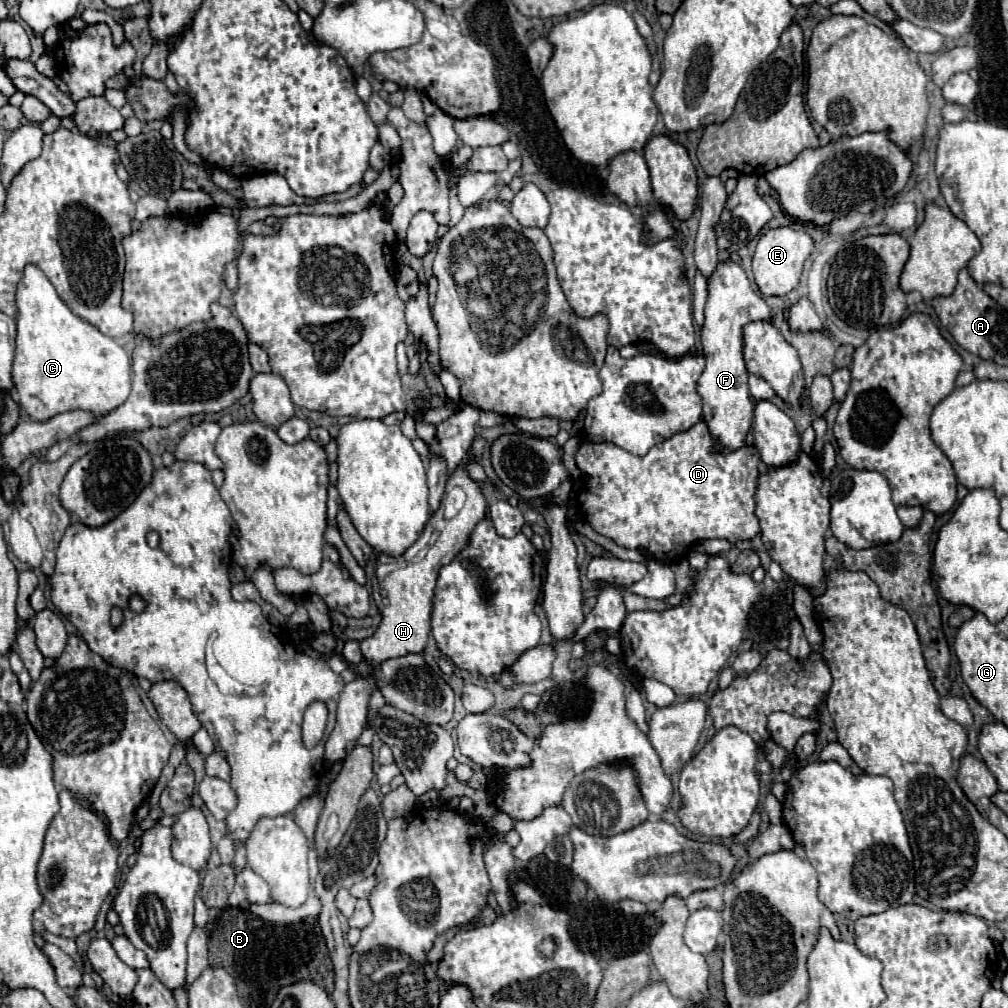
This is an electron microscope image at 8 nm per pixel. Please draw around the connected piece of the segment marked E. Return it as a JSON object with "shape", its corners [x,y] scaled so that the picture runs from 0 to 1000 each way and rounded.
{"shape":[[[769,225],[761,227],[749,247],[747,253],[747,273],[757,293],[781,293],[785,287],[793,283],[793,275],[797,269],[797,261],[807,249],[807,237],[799,229],[789,229],[785,225]]]}

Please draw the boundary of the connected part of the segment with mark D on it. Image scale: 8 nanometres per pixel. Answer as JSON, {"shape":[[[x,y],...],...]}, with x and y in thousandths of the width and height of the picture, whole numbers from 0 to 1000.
{"shape":[[[693,418],[686,428],[668,432],[666,438],[650,441],[640,453],[630,453],[606,439],[588,439],[580,436],[572,447],[572,463],[580,469],[582,477],[572,495],[584,521],[622,545],[636,545],[636,549],[654,555],[656,559],[672,559],[680,553],[684,541],[697,535],[719,535],[731,539],[747,535],[753,529],[753,517],[749,513],[749,483],[751,483],[751,457],[749,443],[735,443],[723,451],[707,449],[707,436],[701,422]]]}

